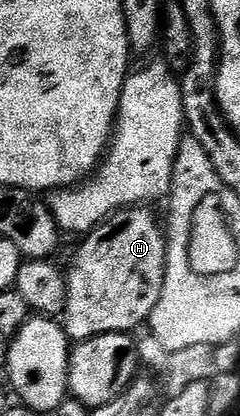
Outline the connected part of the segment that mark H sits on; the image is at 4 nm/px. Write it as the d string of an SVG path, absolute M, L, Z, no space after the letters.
M146 206L122 208L109 216L100 227L92 229L83 239L86 241L79 246L66 277L68 302L64 313L64 327L71 341L87 340L113 332L133 333L134 328L141 324L143 327L149 321L164 288L167 242L163 225L158 225L157 218L150 210Z

